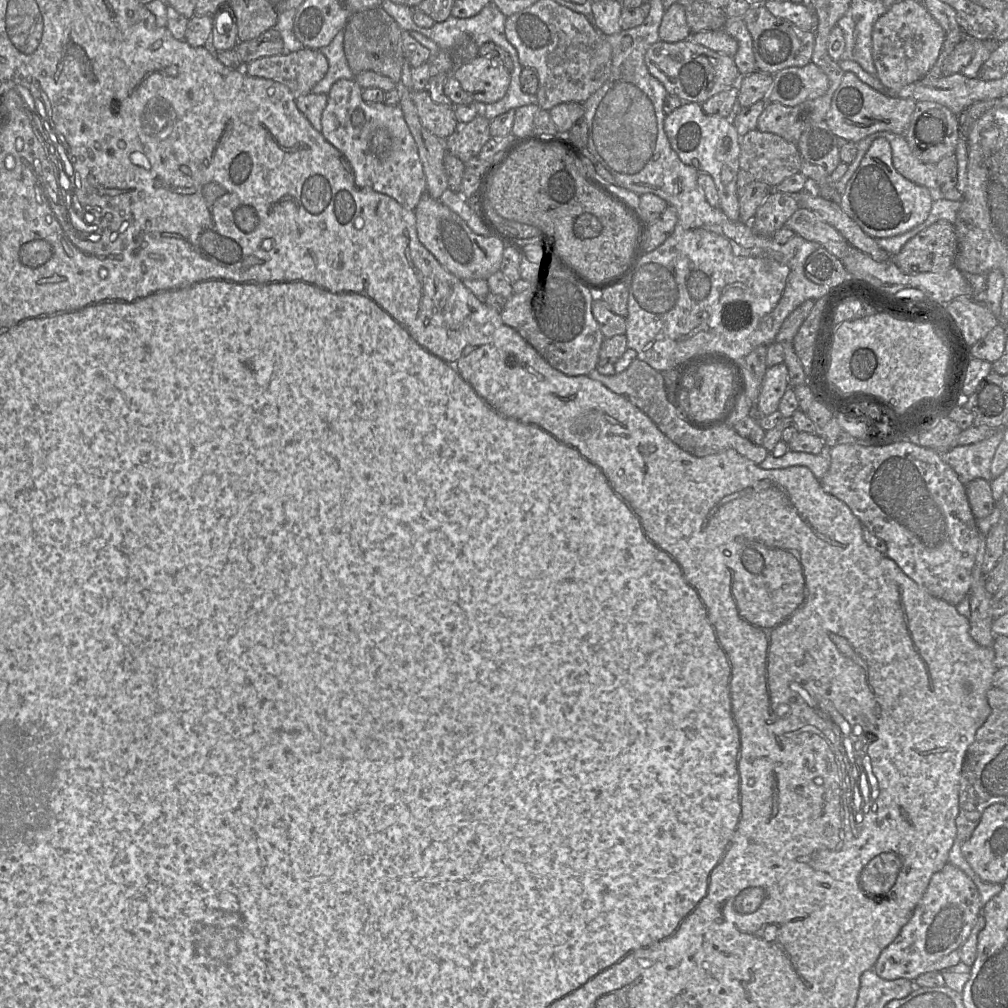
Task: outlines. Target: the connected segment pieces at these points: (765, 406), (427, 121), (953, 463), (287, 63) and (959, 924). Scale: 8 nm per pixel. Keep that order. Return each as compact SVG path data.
M784 363L768 367L761 386L756 408L760 415L769 415L778 410L781 397L789 387L788 370Z
M426 89L411 90L411 97L422 125L438 138L446 140L454 132L458 123L455 106L434 102Z
M1004 427L983 441L956 446L945 453L939 453L958 475L960 481L967 485L974 479L982 478L992 481L991 464L997 447L1004 437Z
M302 49L261 57L243 66L252 77L271 79L287 86L296 98L311 93L328 71L328 60L318 49Z
M948 862L940 871L933 874L911 919L903 926L897 938L881 952L873 971L885 980L904 978L915 981L922 974L941 972L956 966L961 961L961 947L980 914L981 900L976 885L961 869Z

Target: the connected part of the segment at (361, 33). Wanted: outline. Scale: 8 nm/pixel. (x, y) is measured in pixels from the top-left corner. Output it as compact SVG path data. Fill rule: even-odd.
M381 6L352 12L344 28L344 53L354 75L362 71L374 71L401 83L404 54L401 39L402 29Z

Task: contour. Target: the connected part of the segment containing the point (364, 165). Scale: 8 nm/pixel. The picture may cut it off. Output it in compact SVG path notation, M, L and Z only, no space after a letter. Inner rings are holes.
M340 79L333 84L322 113L321 133L348 159L358 187L368 187L386 194L414 211L427 193L426 176L416 141L399 105L366 102L362 98L362 90L354 79ZM356 109L364 112L364 123L359 126L351 122L351 114Z

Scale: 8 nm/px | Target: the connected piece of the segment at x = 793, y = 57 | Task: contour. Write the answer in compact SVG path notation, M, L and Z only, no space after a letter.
M763 4L752 5L743 21L752 37L753 52L758 71L770 75L789 67L803 67L811 62L814 32L806 32L794 23L772 15Z

